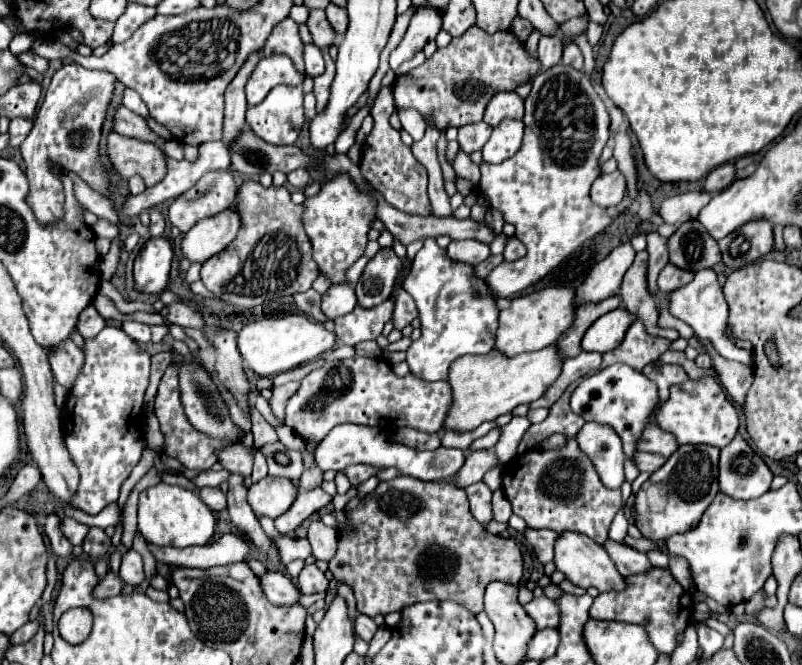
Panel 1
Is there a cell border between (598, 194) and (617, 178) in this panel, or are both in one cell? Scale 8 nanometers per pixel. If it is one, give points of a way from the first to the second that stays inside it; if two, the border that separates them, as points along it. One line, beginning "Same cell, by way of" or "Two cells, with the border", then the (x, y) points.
Same cell, by way of (609, 189)

